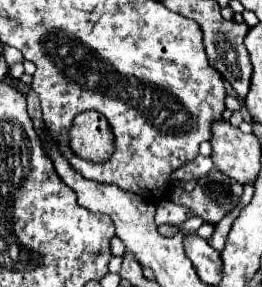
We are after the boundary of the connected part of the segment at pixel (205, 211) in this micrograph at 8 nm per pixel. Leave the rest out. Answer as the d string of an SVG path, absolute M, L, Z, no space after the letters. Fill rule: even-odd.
M211 169L205 177L197 179L197 185L191 193L173 195L173 199L189 207L197 217L215 225L221 221L241 199L243 187L231 177L223 175L219 169Z

